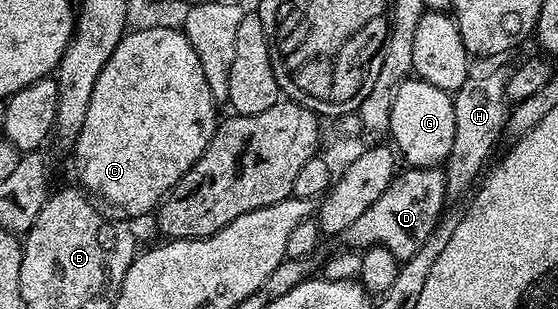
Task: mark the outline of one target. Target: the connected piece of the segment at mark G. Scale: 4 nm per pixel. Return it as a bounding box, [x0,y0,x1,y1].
[388,78,454,168]

